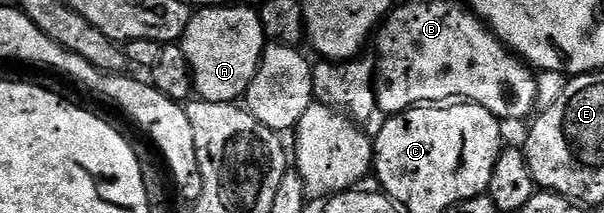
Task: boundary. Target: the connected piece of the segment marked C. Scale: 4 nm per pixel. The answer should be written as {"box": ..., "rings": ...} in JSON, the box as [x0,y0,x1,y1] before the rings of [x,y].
{"box":[374,102,505,174],"rings":[[[476,102],[424,104],[386,119],[379,139],[374,139],[374,173],[378,174],[493,174],[505,149],[500,119]]]}

